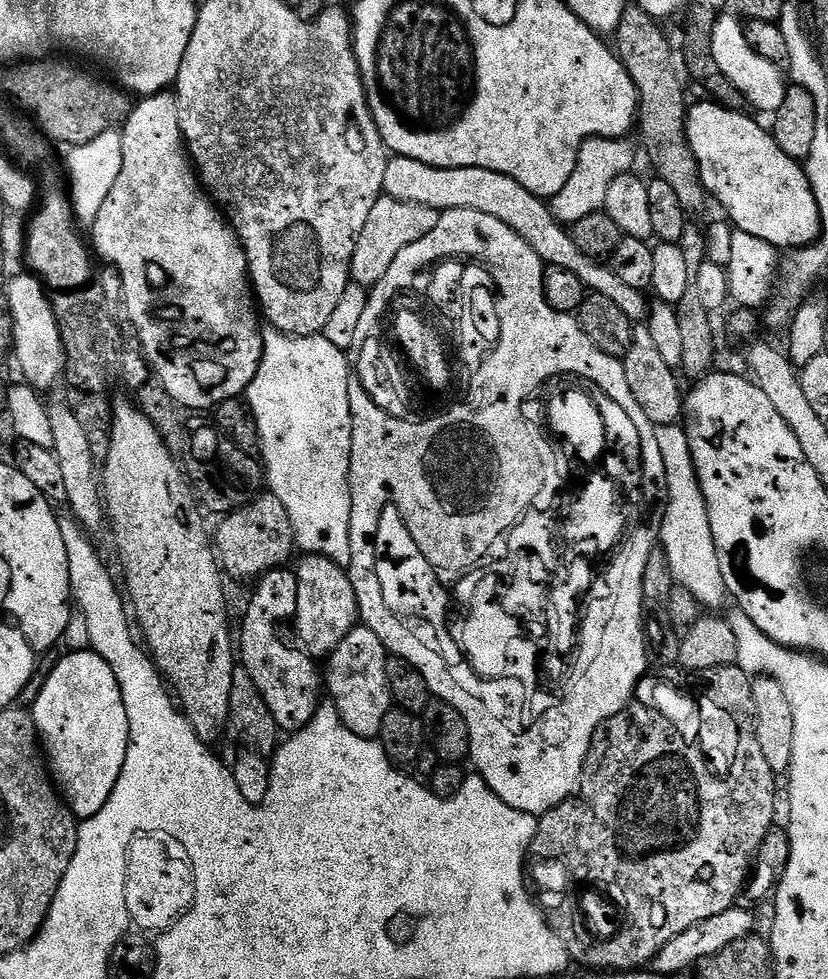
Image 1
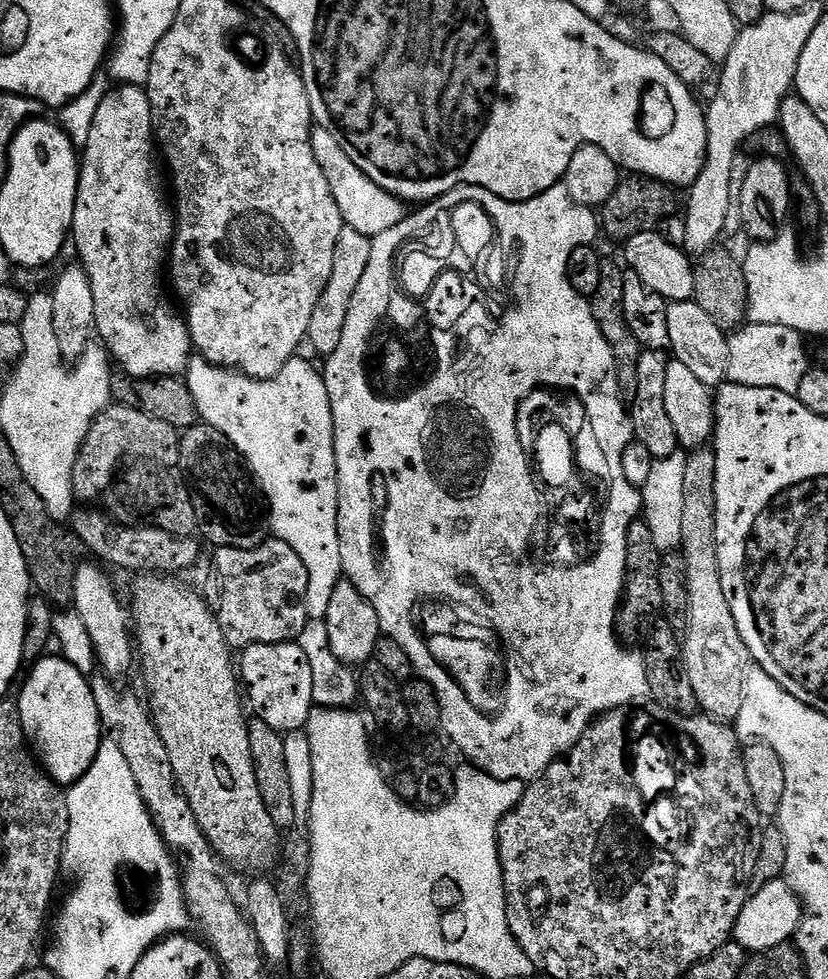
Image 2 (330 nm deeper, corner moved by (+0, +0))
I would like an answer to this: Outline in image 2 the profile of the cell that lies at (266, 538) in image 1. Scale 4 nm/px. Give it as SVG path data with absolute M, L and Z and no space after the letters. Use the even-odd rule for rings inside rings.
M269 538L254 550L216 548L212 556L212 577L208 580L206 599L216 614L216 621L226 638L229 649L243 650L255 644L286 644L296 642L308 622L306 590L308 575L302 558L286 546L286 542Z

